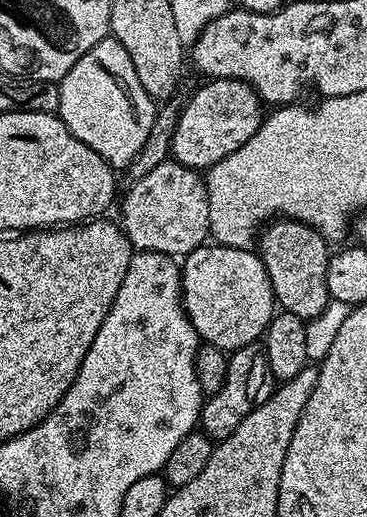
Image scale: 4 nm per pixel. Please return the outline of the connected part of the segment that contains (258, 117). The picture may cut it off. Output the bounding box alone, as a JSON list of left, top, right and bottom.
[171,77,265,171]

